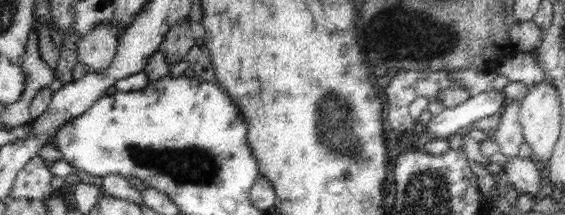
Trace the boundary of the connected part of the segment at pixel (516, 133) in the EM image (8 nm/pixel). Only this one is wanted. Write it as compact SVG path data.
M508 99L504 103L504 111L500 114L500 122L494 131L469 129L469 136L480 143L494 139L502 157L518 156L520 144L524 141L523 129L519 122L520 103L518 99Z

